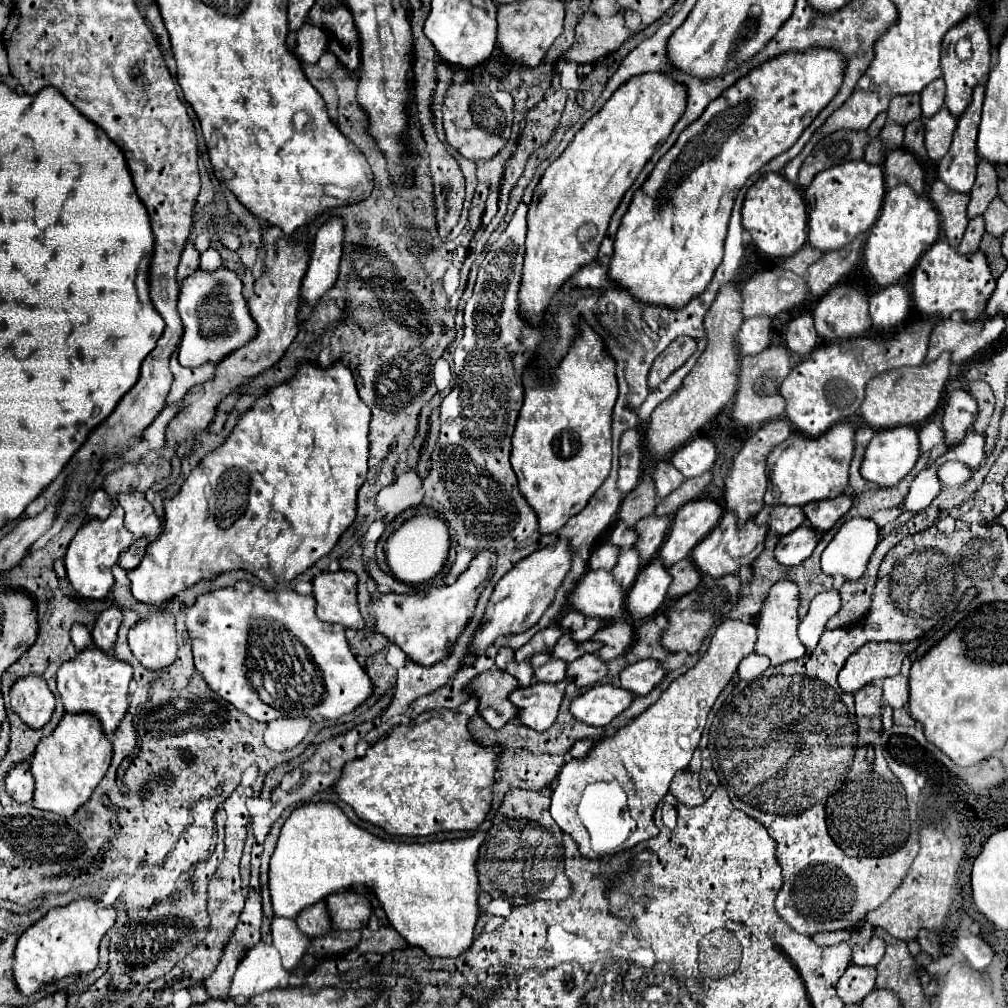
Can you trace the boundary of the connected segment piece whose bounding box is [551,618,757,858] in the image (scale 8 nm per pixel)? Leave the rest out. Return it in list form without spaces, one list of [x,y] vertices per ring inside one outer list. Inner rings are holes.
[[[725,618],[711,636],[709,648],[699,662],[673,680],[651,708],[647,708],[627,726],[619,728],[611,738],[607,736],[599,740],[585,758],[575,758],[561,768],[557,788],[553,788],[551,794],[551,816],[559,828],[577,842],[583,856],[591,858],[591,846],[587,844],[587,830],[583,824],[579,824],[579,816],[575,816],[575,800],[579,800],[579,792],[583,792],[591,780],[619,780],[619,784],[623,784],[627,798],[631,800],[631,816],[639,820],[639,828],[635,830],[635,836],[627,840],[627,848],[657,836],[657,826],[653,822],[655,808],[669,792],[675,774],[689,766],[711,706],[733,678],[739,662],[753,652],[755,640],[757,628],[753,624]]]

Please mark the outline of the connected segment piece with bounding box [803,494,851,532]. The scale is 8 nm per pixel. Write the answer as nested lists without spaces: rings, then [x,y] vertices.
[[[839,496],[839,500],[821,500],[819,504],[807,504],[803,508],[805,520],[817,532],[827,532],[847,510],[851,508],[849,496]]]

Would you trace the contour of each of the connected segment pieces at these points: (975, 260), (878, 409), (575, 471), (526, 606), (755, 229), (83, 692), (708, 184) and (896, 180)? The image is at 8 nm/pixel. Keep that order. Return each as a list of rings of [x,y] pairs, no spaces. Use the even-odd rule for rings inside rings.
[[[947,240],[935,242],[917,262],[911,278],[911,300],[915,308],[925,316],[947,318],[953,312],[963,312],[965,320],[981,318],[983,306],[995,288],[995,280],[989,272],[983,252],[957,254]]]
[[[949,354],[939,356],[927,366],[899,368],[885,372],[867,384],[865,400],[861,404],[861,418],[873,430],[887,430],[897,426],[915,426],[925,422],[941,404],[941,392],[949,380]]]
[[[583,324],[581,336],[569,348],[569,354],[561,360],[551,384],[541,384],[531,370],[523,376],[525,402],[519,412],[519,420],[513,432],[511,466],[517,474],[517,486],[533,508],[539,520],[539,534],[557,532],[567,520],[579,514],[595,490],[603,484],[611,470],[611,412],[617,400],[615,360],[603,350],[603,340]]]
[[[559,540],[555,544],[549,544],[549,546],[533,552],[531,556],[523,558],[519,564],[515,564],[497,582],[497,586],[491,594],[491,600],[487,602],[477,638],[473,640],[473,646],[469,648],[469,656],[463,660],[463,666],[471,664],[475,660],[475,656],[481,656],[499,636],[519,634],[519,632],[525,632],[527,628],[531,628],[533,624],[537,624],[541,614],[551,604],[557,586],[561,584],[561,580],[569,572],[569,566],[571,566],[571,552],[569,552],[567,540]],[[471,654],[473,654],[473,658],[471,658]]]
[[[781,174],[761,176],[745,194],[743,228],[751,234],[753,244],[771,258],[789,258],[807,242],[807,210],[799,190]]]
[[[95,646],[85,648],[73,660],[67,660],[57,670],[57,690],[65,712],[91,712],[103,724],[105,734],[117,730],[127,710],[127,686],[131,680],[131,666]]]
[[[811,48],[801,54],[789,52],[755,68],[727,88],[721,98],[713,100],[701,118],[681,132],[671,150],[661,156],[649,178],[635,192],[615,236],[609,280],[627,290],[637,304],[669,310],[679,310],[695,296],[701,296],[709,286],[717,264],[723,260],[723,240],[737,192],[751,174],[789,150],[815,116],[833,100],[843,80],[843,68],[845,62],[835,50]],[[745,126],[755,128],[755,136],[749,140],[741,140],[741,130]]]
[[[895,150],[885,158],[883,164],[885,186],[895,188],[899,184],[907,184],[915,194],[923,194],[923,170],[915,156],[907,150]]]

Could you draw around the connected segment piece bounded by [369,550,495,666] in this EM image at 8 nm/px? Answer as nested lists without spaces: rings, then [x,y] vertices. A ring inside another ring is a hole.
[[[491,550],[479,552],[469,568],[449,586],[431,588],[431,592],[419,594],[377,594],[369,600],[369,614],[375,618],[375,628],[389,642],[401,646],[401,650],[421,666],[433,666],[443,660],[453,648],[457,636],[463,632],[467,620],[471,618],[477,598],[483,590],[485,580],[495,564],[495,554]]]

